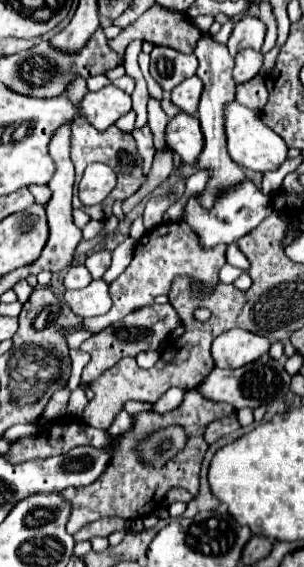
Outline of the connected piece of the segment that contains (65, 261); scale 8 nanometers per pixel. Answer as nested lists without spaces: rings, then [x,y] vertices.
[[[64,124],[56,134],[54,140],[50,142],[50,156],[56,162],[56,174],[50,180],[50,190],[52,190],[52,198],[46,204],[46,214],[48,214],[48,224],[50,224],[50,238],[48,244],[42,252],[42,256],[32,264],[32,276],[40,274],[42,270],[48,272],[62,272],[64,268],[68,268],[74,260],[74,252],[76,246],[82,240],[82,230],[74,224],[72,220],[72,184],[74,184],[74,166],[70,162],[70,124]]]

